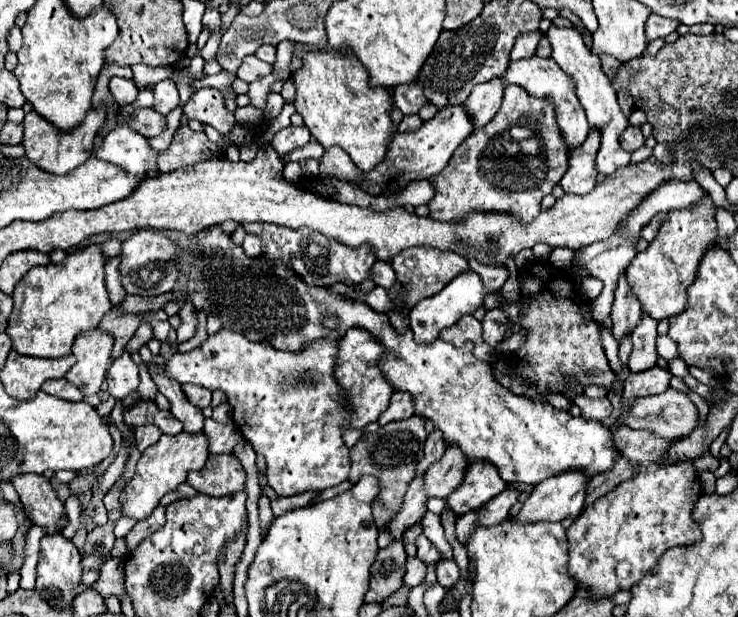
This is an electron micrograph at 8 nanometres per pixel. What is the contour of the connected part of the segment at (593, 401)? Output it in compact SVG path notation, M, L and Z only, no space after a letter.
M579 394L573 398L573 404L577 404L581 408L581 412L583 412L581 416L591 418L591 420L599 420L599 422L603 418L611 416L611 412L613 412L613 406L607 396L605 398L589 398L585 394Z

